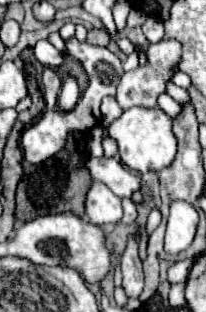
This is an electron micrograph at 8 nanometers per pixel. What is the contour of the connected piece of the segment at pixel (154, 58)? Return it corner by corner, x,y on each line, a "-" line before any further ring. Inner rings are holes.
162,40
156,44
148,44
146,48
146,62
140,64
136,70
130,70
122,76
118,84
118,94
116,100
118,104
126,110
132,106
142,106
142,108
156,108
158,106
158,96
166,92
166,84
172,80
174,72
178,70
182,54
182,44
178,40

